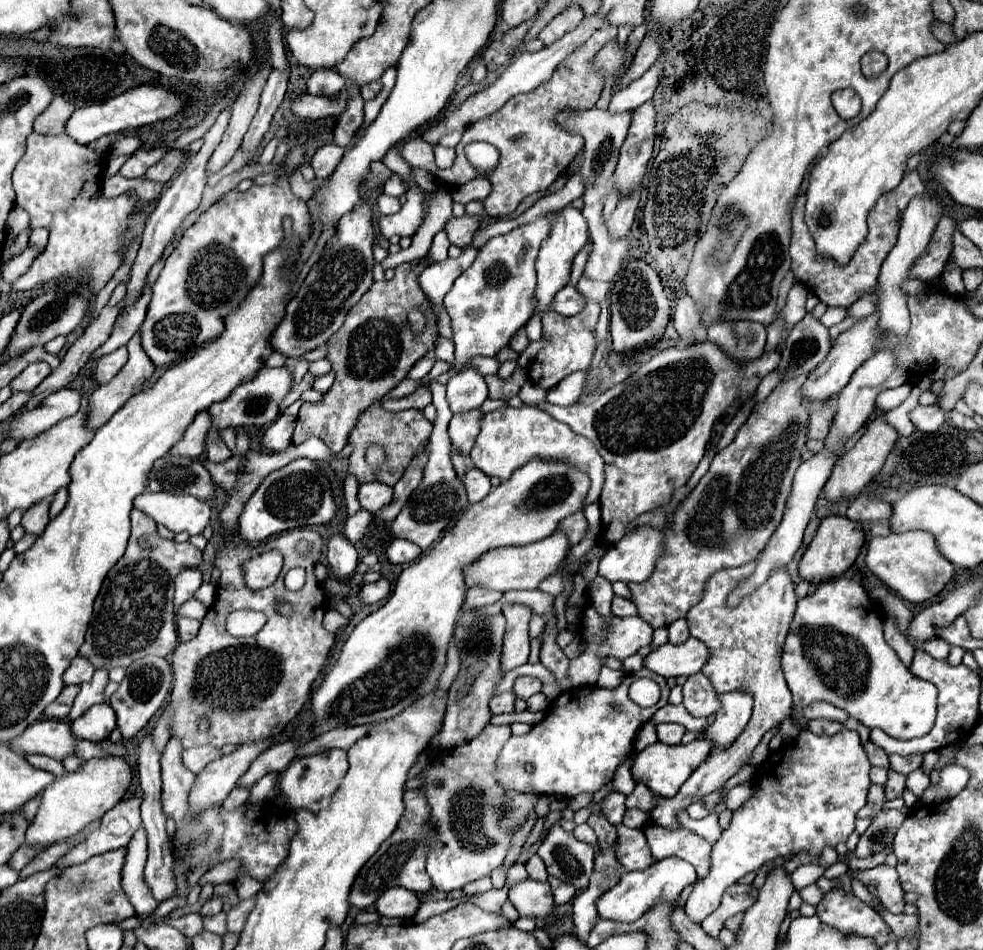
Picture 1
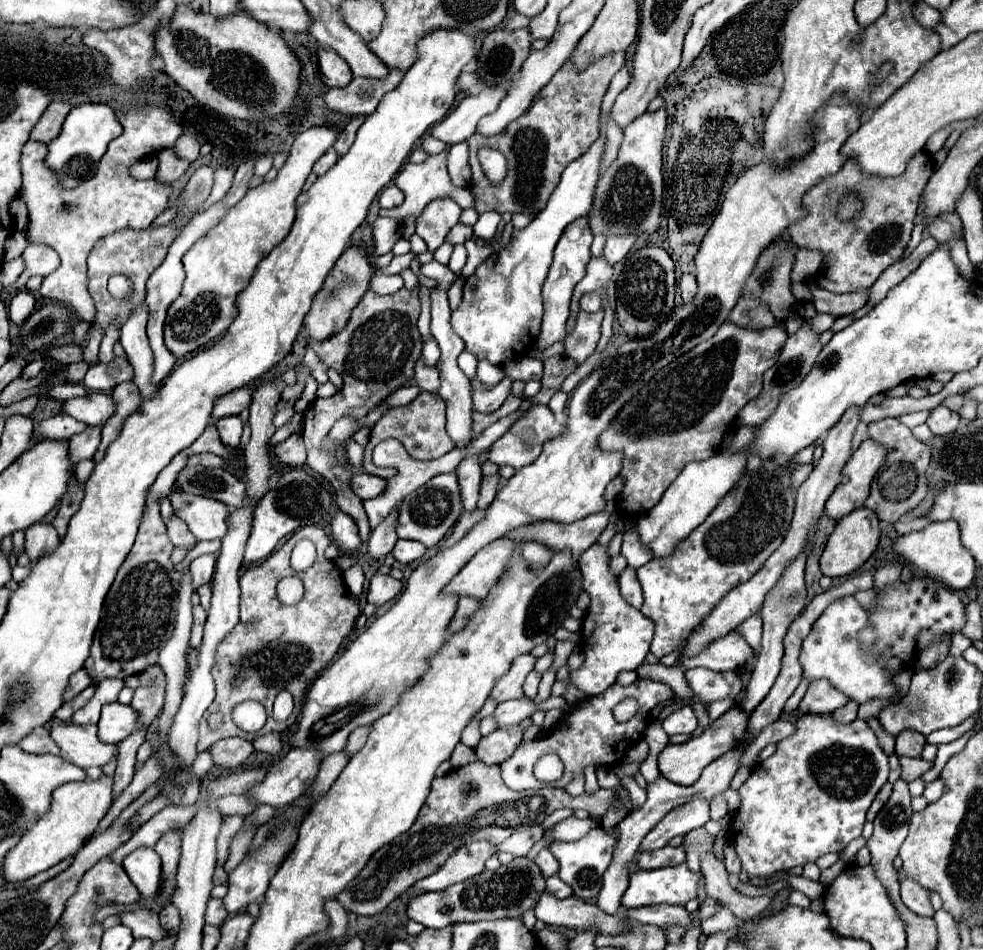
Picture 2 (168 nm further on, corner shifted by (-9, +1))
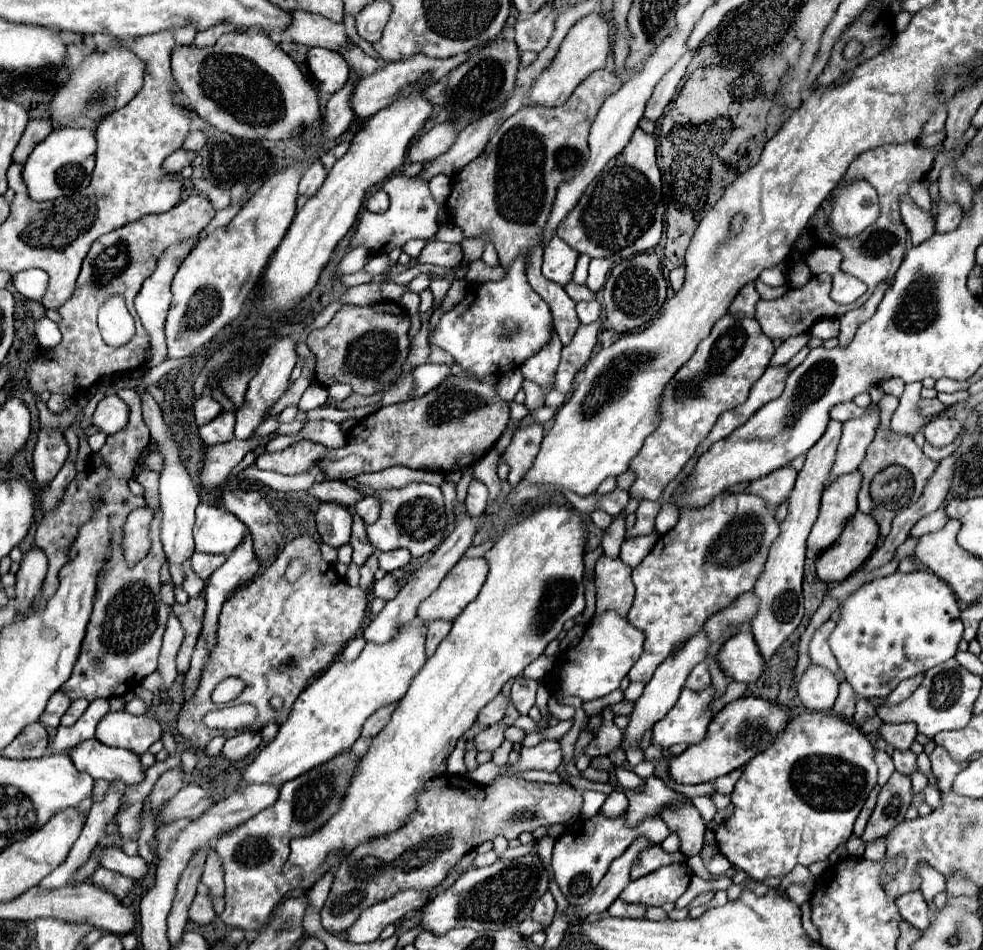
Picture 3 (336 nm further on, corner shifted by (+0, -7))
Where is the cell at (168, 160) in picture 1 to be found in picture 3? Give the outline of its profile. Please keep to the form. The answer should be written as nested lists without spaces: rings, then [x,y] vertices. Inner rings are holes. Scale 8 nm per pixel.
[[[197,129],[197,131],[191,131],[191,133],[189,133],[189,137],[187,137],[187,141],[183,143],[182,148],[201,151],[205,143],[207,143],[207,133],[201,131],[201,129]]]

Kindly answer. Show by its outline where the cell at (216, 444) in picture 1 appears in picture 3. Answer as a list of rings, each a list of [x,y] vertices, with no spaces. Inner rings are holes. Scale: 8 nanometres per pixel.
[[[223,409],[219,417],[199,427],[197,433],[205,445],[217,445],[217,443],[227,443],[233,439],[233,427],[235,427],[235,413]]]

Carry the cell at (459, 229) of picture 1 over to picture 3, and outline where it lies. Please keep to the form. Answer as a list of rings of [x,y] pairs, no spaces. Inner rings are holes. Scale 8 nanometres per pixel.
[[[427,241],[427,245],[423,247],[423,251],[417,257],[417,263],[425,265],[437,265],[437,267],[445,267],[445,269],[453,269],[463,261],[463,251],[457,243],[441,243],[441,241]]]

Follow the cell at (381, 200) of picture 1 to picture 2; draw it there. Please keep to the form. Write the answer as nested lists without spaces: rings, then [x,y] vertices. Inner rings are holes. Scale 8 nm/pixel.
[[[396,185],[386,187],[380,195],[380,207],[382,209],[394,209],[394,207],[402,205],[402,201],[404,201],[404,193]]]

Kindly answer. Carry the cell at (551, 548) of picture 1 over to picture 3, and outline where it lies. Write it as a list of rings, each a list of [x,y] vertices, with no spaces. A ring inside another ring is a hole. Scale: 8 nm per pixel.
[[[461,559],[445,575],[441,585],[417,607],[417,617],[425,623],[443,619],[453,623],[459,613],[477,597],[487,579],[487,561]]]

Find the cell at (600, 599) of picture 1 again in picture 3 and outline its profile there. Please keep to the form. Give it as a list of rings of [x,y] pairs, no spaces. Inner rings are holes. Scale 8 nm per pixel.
[[[625,513],[617,515],[611,523],[611,527],[605,531],[603,535],[603,553],[609,555],[609,557],[617,557],[619,555],[619,549],[621,549],[621,543],[625,541],[625,535],[627,535],[627,529],[625,529]]]

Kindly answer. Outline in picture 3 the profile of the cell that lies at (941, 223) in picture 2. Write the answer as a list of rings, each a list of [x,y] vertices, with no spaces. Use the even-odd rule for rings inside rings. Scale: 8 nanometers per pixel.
[[[903,195],[899,199],[899,209],[905,227],[909,229],[913,245],[921,245],[935,233],[935,217],[923,209],[919,209],[909,195]]]

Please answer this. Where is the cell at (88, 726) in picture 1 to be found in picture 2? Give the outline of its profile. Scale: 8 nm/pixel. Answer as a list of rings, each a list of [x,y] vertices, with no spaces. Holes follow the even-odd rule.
[[[108,703],[102,709],[102,717],[98,721],[98,733],[100,733],[100,741],[108,741],[108,743],[120,743],[122,739],[126,739],[138,725],[138,715],[134,713],[134,709],[130,705],[122,705],[122,703]]]

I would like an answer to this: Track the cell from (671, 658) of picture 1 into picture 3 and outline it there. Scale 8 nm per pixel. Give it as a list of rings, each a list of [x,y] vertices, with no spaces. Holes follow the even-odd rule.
[[[741,631],[727,639],[715,657],[727,675],[745,683],[755,683],[767,667],[751,631]]]

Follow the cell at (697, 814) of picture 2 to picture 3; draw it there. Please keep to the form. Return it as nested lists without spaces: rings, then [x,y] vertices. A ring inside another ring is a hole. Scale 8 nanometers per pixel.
[[[637,839],[619,859],[615,859],[609,867],[609,873],[599,881],[599,885],[595,887],[595,893],[591,895],[591,899],[579,907],[579,921],[585,921],[587,915],[591,913],[603,913],[625,889],[625,885],[629,883],[629,869],[633,865],[633,861],[639,857],[639,853],[647,847],[651,847],[653,843],[649,843],[647,839]]]

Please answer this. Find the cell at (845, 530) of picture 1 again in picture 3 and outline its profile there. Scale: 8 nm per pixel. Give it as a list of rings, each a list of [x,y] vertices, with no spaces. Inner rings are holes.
[[[857,511],[845,525],[841,537],[817,557],[817,575],[825,583],[839,583],[855,573],[871,555],[879,539],[877,521]]]

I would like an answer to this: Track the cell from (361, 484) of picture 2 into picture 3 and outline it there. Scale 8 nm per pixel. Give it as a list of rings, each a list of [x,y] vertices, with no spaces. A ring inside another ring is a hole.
[[[321,481],[319,485],[313,485],[309,491],[309,495],[317,497],[319,501],[337,501],[343,505],[355,505],[363,495],[355,489],[349,489],[347,485],[343,485],[343,481]]]

